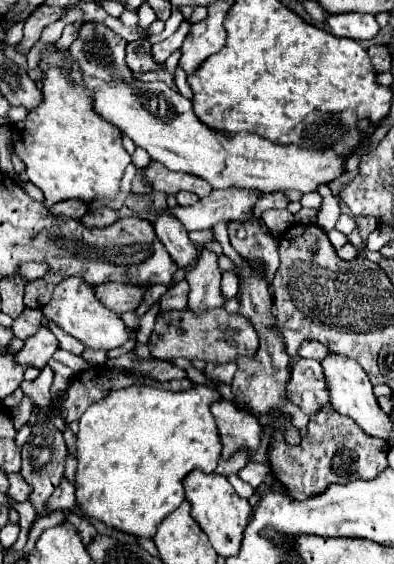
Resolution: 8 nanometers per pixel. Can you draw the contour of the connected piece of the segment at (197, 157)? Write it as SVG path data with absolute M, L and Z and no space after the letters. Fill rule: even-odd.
M85 22L79 28L79 34L69 48L69 56L71 56L71 60L75 60L79 64L83 84L91 92L95 112L101 118L105 118L109 124L117 126L125 136L129 136L135 142L135 146L145 148L149 152L149 156L155 162L161 162L165 168L201 176L213 188L239 186L239 188L257 188L263 192L299 190L303 194L315 192L319 184L329 184L331 180L335 180L343 174L345 158L337 156L333 150L313 152L307 148L299 148L295 144L279 146L279 144L273 144L273 142L269 142L257 134L251 134L251 132L237 132L237 134L213 132L213 128L209 128L207 124L201 124L201 120L197 120L191 100L187 100L185 96L181 96L179 92L169 88L165 82L143 82L141 78L135 78L131 68L125 62L125 48L127 48L127 40L123 40L119 34L115 34L105 24Z

